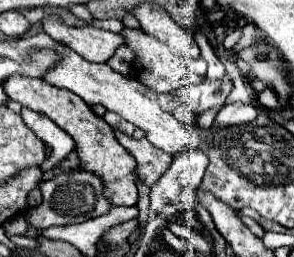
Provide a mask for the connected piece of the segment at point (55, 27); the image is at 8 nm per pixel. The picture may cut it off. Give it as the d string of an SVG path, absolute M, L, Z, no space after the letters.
M45 16L43 28L53 40L67 44L81 58L85 58L89 62L97 62L97 64L107 62L113 56L113 52L123 44L121 34L101 30L91 24L81 26L81 28L69 28L69 26L61 24L55 16Z

